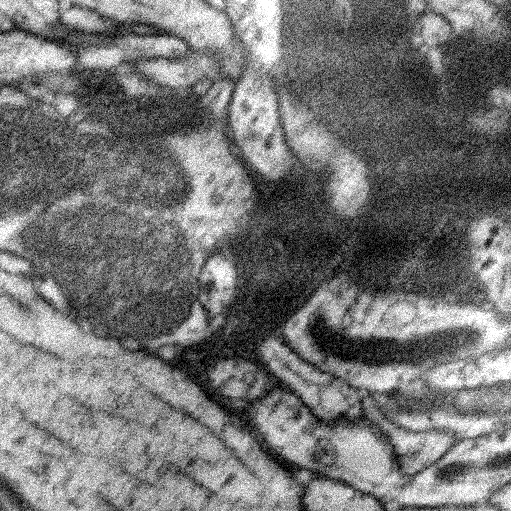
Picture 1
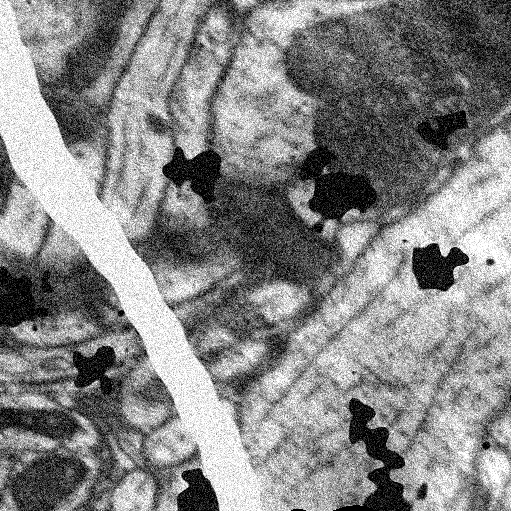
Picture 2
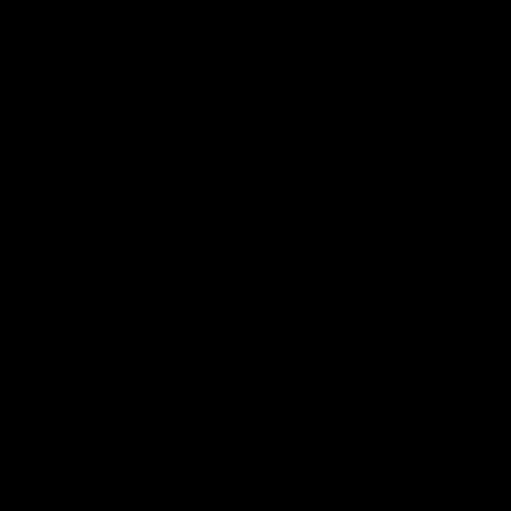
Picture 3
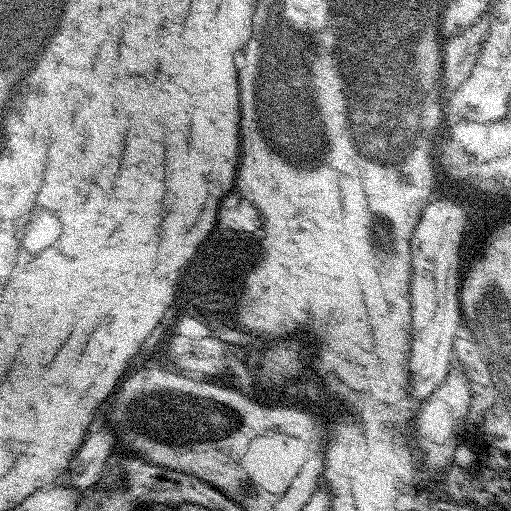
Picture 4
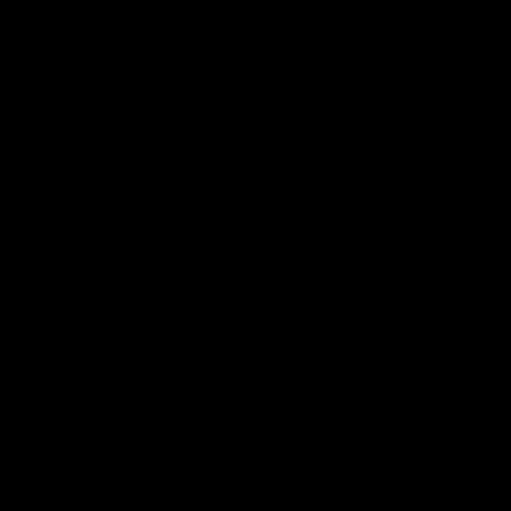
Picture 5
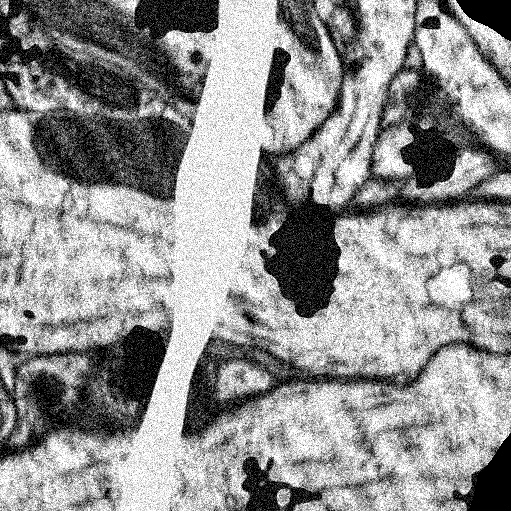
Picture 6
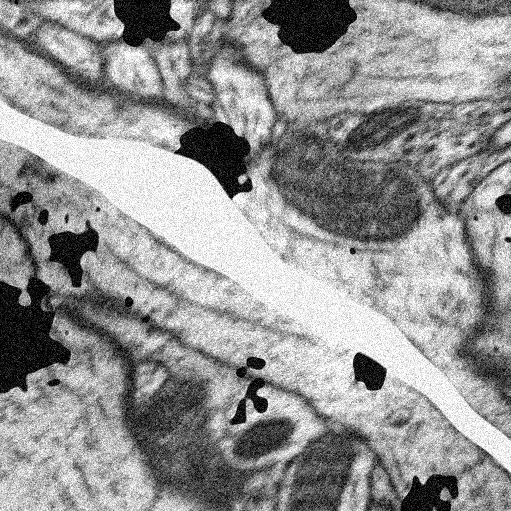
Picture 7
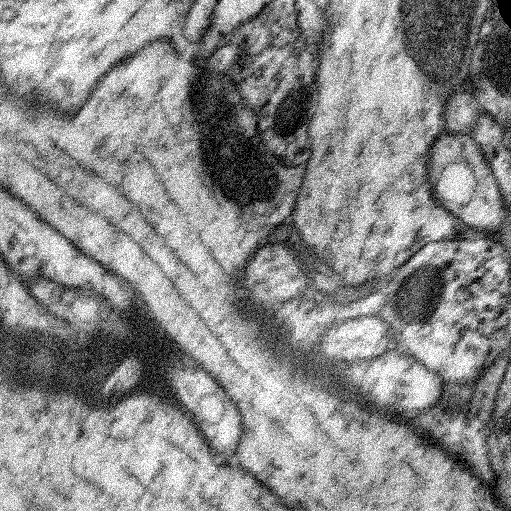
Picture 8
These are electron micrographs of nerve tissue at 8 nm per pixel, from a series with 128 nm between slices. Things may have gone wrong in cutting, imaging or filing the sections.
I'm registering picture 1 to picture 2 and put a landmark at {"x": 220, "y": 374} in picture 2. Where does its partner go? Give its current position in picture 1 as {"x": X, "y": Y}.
{"x": 331, "y": 459}

